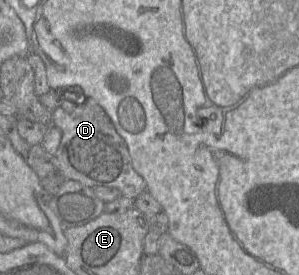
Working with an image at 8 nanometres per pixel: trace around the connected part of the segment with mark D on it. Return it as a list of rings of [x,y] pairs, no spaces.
[[[92,98],[80,105],[58,107],[52,111],[53,126],[62,132],[55,154],[56,171],[64,180],[75,180],[95,188],[116,188],[122,196],[136,199],[147,190],[147,184],[132,166],[131,157],[124,139],[117,133],[105,110]]]

